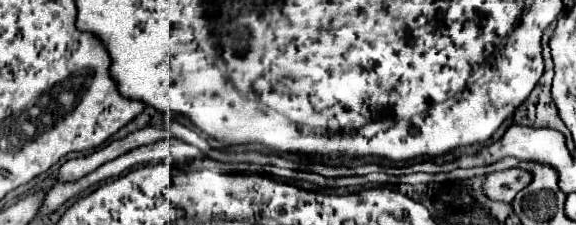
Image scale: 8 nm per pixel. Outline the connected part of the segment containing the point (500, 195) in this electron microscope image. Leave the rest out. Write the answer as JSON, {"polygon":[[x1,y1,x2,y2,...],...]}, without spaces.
{"polygon":[[507,169,501,173,491,173,483,181,483,193,491,201,505,201,511,203,517,191,529,183,529,173,521,169]]}

